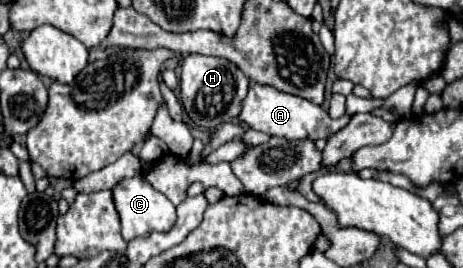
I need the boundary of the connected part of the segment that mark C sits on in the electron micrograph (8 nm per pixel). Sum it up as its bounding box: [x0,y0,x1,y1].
[113,174,175,242]

